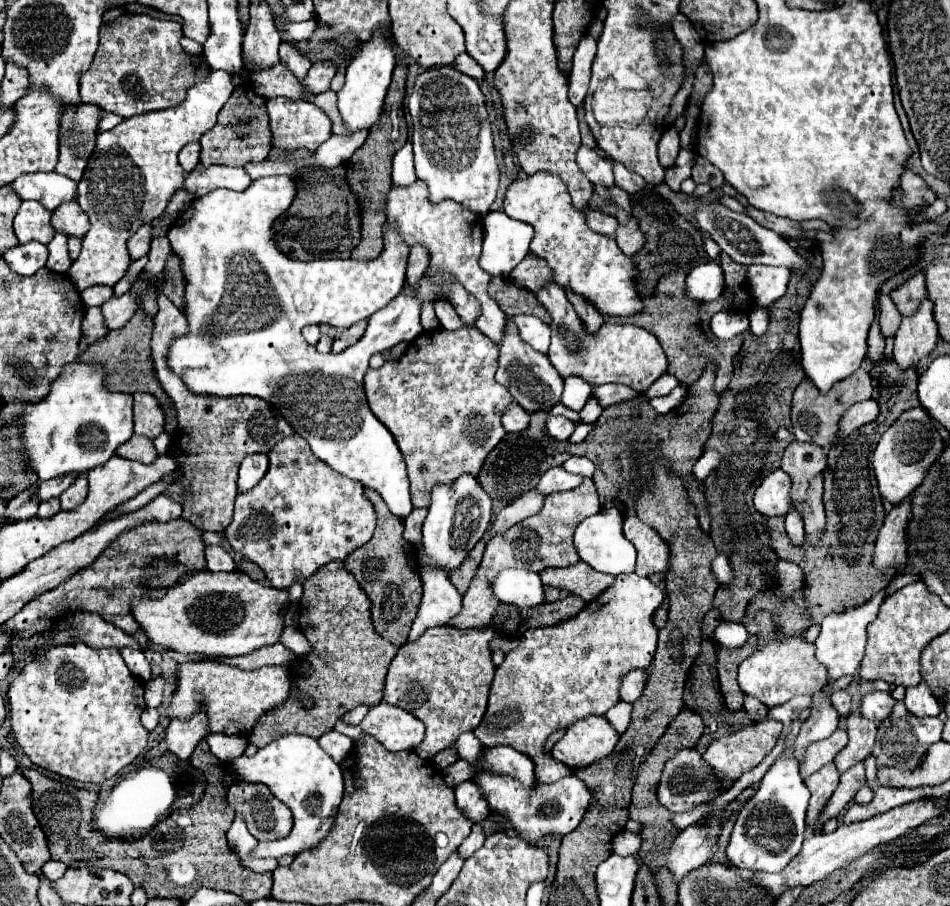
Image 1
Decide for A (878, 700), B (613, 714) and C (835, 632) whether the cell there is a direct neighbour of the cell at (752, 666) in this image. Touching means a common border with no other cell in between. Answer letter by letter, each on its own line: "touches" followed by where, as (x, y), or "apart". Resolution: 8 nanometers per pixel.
A: apart
B: apart
C: touches (821, 662)

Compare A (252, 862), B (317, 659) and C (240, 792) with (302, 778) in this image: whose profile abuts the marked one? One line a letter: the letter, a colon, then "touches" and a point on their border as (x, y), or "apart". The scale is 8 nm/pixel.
A: touches (264, 857)
B: touches (288, 735)
C: touches (277, 799)

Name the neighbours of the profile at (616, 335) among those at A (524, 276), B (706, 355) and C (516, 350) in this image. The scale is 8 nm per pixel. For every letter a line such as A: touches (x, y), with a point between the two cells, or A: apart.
A: touches (543, 285)
B: touches (653, 335)
C: touches (554, 367)

